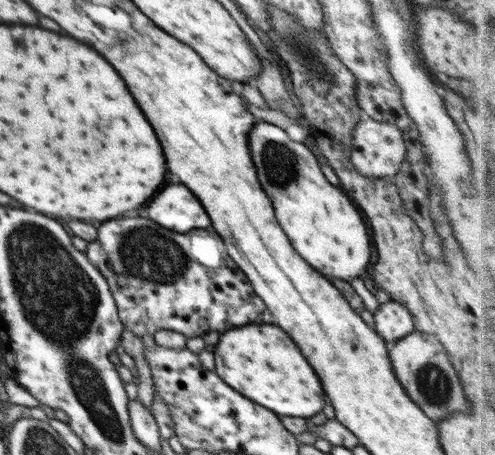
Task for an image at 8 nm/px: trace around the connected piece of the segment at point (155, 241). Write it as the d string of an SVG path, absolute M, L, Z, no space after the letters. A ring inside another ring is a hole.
M140 216L108 220L98 228L98 238L88 244L86 256L107 281L123 328L139 337L155 334L158 330L173 330L187 338L202 337L212 330L223 333L232 327L259 321L267 310L244 272L228 256L226 246L216 232L192 229L186 234L180 234ZM118 274L126 279L124 286L118 285Z

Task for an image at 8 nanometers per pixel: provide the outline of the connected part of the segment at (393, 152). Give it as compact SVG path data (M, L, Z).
M374 119L357 122L353 130L351 161L355 169L368 177L394 176L401 169L406 159L407 148L402 131L394 124Z

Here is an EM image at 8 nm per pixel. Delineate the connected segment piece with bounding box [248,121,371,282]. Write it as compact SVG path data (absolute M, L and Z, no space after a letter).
M267 121L256 122L252 125L248 135L248 146L250 146L252 162L258 172L258 180L264 192L268 192L272 200L278 224L288 236L298 255L327 279L338 278L338 280L352 282L354 278L363 278L367 273L371 258L366 224L362 221L360 211L352 206L351 199L343 192L343 189L340 186L336 188L324 177L310 149L304 143L292 140L282 128Z

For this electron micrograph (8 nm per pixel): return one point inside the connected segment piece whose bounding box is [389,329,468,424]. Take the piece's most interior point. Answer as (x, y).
(422, 366)

